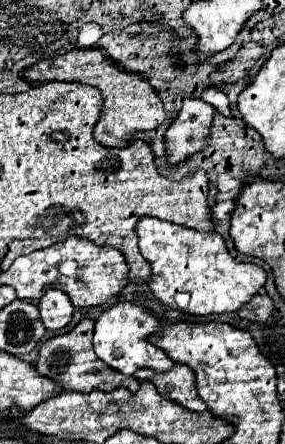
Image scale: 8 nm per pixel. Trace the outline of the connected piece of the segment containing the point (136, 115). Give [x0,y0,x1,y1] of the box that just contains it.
[23,49,165,147]

